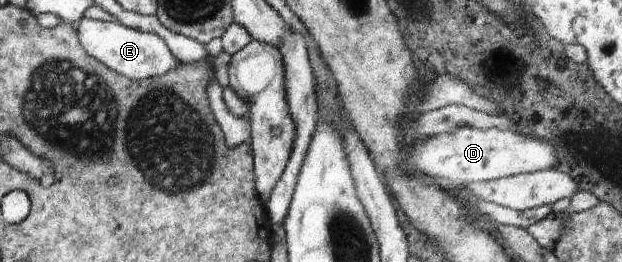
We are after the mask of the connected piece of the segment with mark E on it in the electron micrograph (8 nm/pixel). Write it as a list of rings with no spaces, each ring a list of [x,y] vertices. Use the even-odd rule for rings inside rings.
[[[82,17],[75,25],[78,32],[78,41],[88,55],[101,61],[106,67],[116,73],[128,77],[130,80],[142,81],[152,76],[164,75],[170,69],[176,69],[180,63],[163,39],[153,33],[134,31],[124,27],[120,22],[103,22],[100,20]]]

